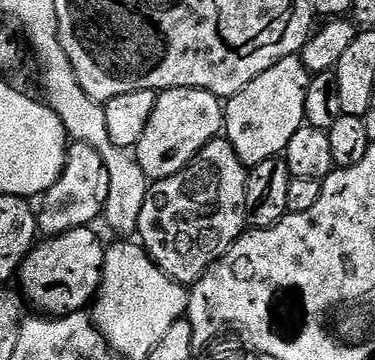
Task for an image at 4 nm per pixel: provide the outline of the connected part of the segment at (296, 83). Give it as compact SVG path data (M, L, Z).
M299 56L282 58L273 68L261 72L257 80L245 84L225 102L225 136L233 144L243 165L253 168L286 151L293 132L305 125L305 96L309 73Z

